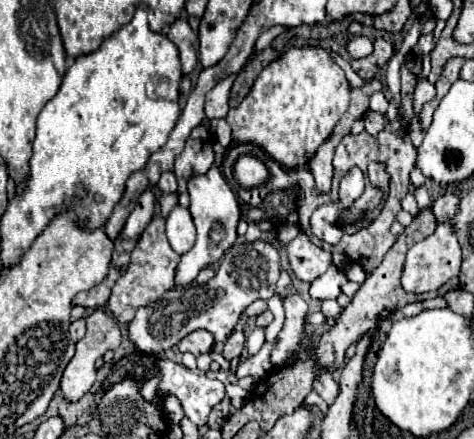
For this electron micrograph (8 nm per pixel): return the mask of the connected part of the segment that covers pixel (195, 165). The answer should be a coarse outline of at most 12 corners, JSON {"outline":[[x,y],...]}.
{"outline":[[197,125],[175,159],[179,191],[213,165],[213,135]]}

